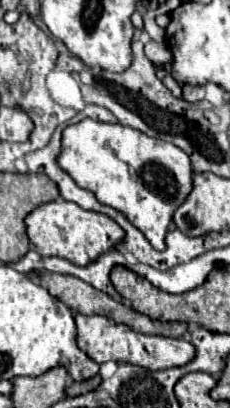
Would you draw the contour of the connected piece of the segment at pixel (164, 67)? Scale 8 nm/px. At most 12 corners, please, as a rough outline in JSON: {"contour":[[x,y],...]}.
{"contour":[[149,41],[145,54],[162,80],[171,71],[172,52],[165,42]]}

